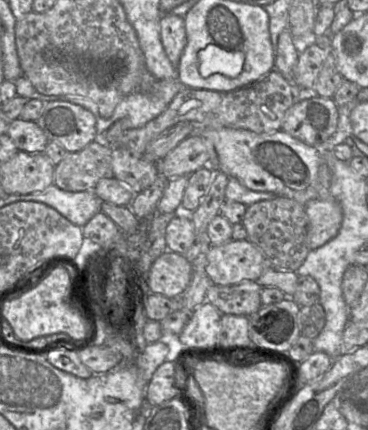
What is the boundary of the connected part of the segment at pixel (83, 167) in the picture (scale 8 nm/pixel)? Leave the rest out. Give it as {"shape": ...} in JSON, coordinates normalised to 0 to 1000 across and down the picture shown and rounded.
{"shape":[[[266,321],[217,351],[185,353],[182,360],[149,384],[144,428],[174,444],[253,444],[272,416],[302,407],[302,372],[299,340]]]}

